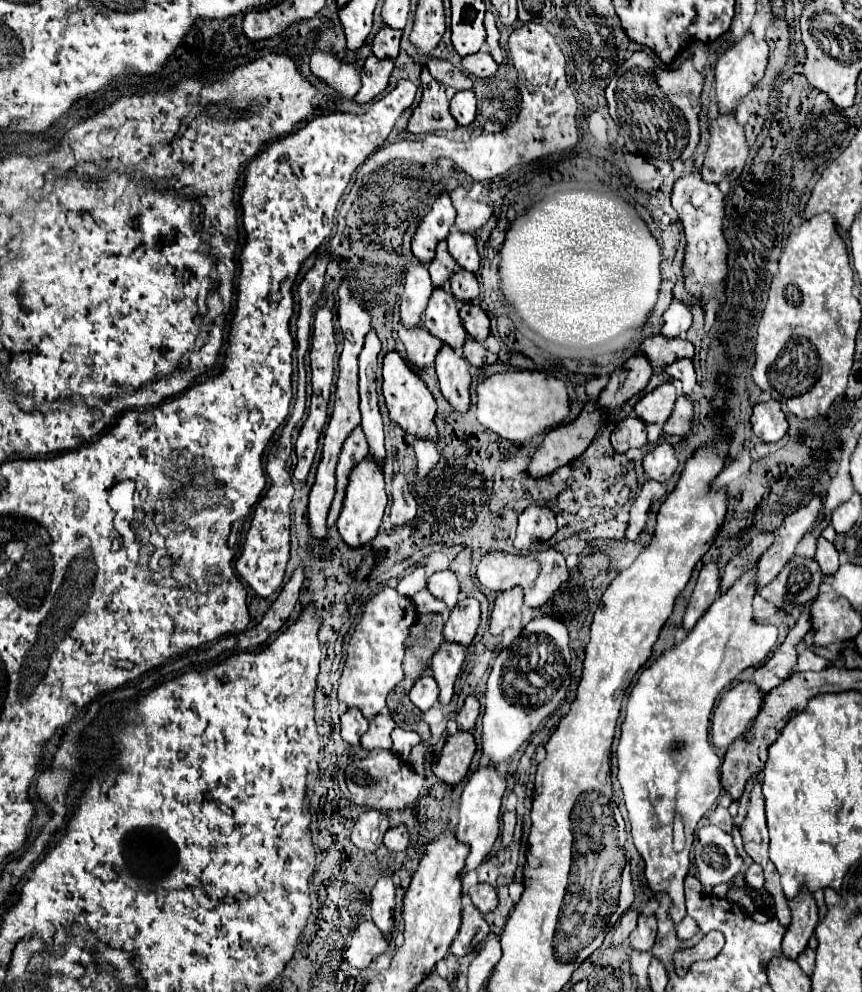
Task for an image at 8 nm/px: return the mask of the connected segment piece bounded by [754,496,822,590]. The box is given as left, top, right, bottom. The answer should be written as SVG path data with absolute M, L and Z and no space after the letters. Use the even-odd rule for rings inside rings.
M814 496L808 506L798 508L794 514L784 518L772 546L762 554L762 558L756 564L756 576L754 576L756 590L772 582L778 576L778 572L784 568L784 564L794 556L796 544L814 526L820 508L822 508L822 498Z

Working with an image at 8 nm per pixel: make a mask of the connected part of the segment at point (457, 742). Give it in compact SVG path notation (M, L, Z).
M456 732L446 738L446 744L440 752L440 758L432 762L432 772L438 780L454 786L460 784L470 768L476 742L470 732Z

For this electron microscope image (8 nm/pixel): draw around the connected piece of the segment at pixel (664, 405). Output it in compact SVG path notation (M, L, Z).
M666 382L658 386L656 390L648 392L644 398L640 398L634 406L634 412L646 424L664 424L674 410L676 398L678 394L676 394L674 384Z

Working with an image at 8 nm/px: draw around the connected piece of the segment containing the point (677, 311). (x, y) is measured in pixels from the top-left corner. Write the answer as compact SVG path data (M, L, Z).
M672 300L668 310L662 314L662 326L658 334L664 338L684 338L690 324L692 324L690 306Z

